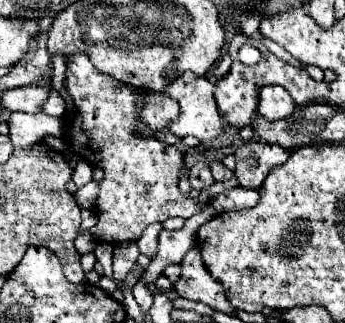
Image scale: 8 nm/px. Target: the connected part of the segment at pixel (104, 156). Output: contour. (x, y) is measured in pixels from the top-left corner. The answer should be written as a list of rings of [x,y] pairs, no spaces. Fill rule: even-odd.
[[[76,53],[66,59],[66,73],[64,73],[64,89],[68,97],[74,103],[74,115],[70,117],[70,123],[64,127],[64,141],[70,145],[70,149],[80,155],[84,161],[90,163],[90,167],[100,167],[104,171],[104,179],[100,183],[100,195],[96,201],[96,213],[98,213],[98,225],[92,227],[94,241],[102,243],[122,243],[122,241],[138,241],[142,231],[150,223],[162,223],[168,217],[192,217],[194,213],[200,213],[204,207],[200,201],[190,199],[180,193],[178,189],[178,175],[183,167],[182,153],[168,145],[154,135],[140,135],[136,131],[136,123],[142,121],[148,125],[154,133],[168,131],[168,123],[180,115],[178,103],[168,97],[166,93],[156,91],[142,91],[140,87],[124,85],[116,79],[110,79],[108,75],[100,73],[88,59],[86,53]],[[136,97],[144,97],[144,107],[136,113]]]

